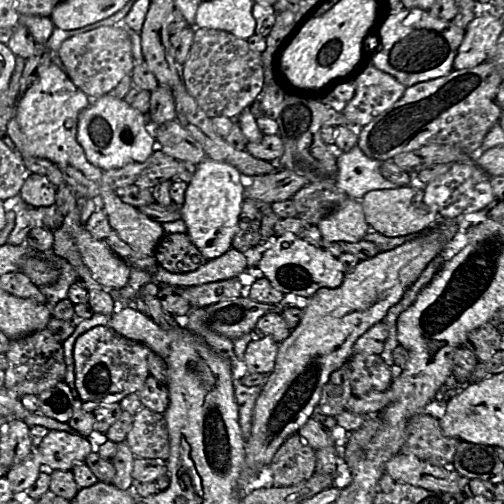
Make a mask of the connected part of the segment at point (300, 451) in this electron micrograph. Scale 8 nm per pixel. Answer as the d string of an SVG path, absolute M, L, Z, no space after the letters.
M299 433L289 436L270 464L274 486L294 486L312 477L316 467L315 450Z

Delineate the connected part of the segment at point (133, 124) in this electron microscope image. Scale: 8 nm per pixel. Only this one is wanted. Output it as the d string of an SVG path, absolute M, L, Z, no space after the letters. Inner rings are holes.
M108 94L93 99L79 114L77 141L84 149L87 160L102 171L144 162L156 149L156 140L146 129L145 115L132 108L124 99L117 99Z

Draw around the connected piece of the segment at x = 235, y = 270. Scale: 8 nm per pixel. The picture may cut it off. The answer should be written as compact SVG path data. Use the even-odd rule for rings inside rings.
M230 248L223 255L215 259L207 260L207 262L204 265L202 265L201 267L199 267L193 272L171 273L165 270L161 266L157 266L154 271L143 271L135 268L131 268L131 271L137 270L141 272L146 272L152 277L153 283L157 283L160 285L188 287L188 286L199 286L210 282L228 280L231 278L238 278L239 275L244 273L249 266L250 266L250 259L245 253L240 252L234 248Z

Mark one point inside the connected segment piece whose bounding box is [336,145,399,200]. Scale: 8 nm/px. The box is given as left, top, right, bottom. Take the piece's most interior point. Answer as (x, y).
(358, 174)

